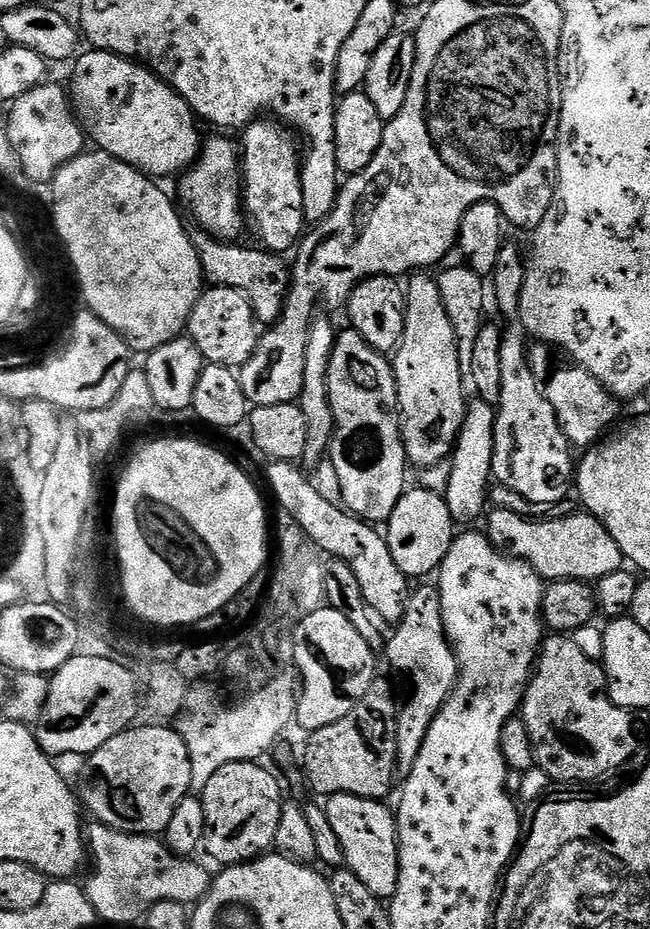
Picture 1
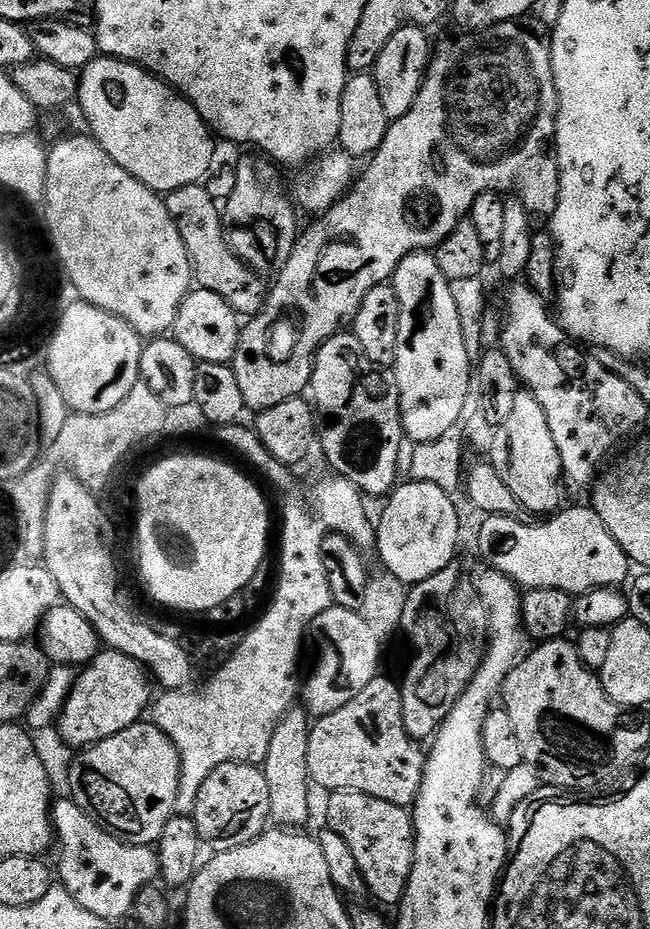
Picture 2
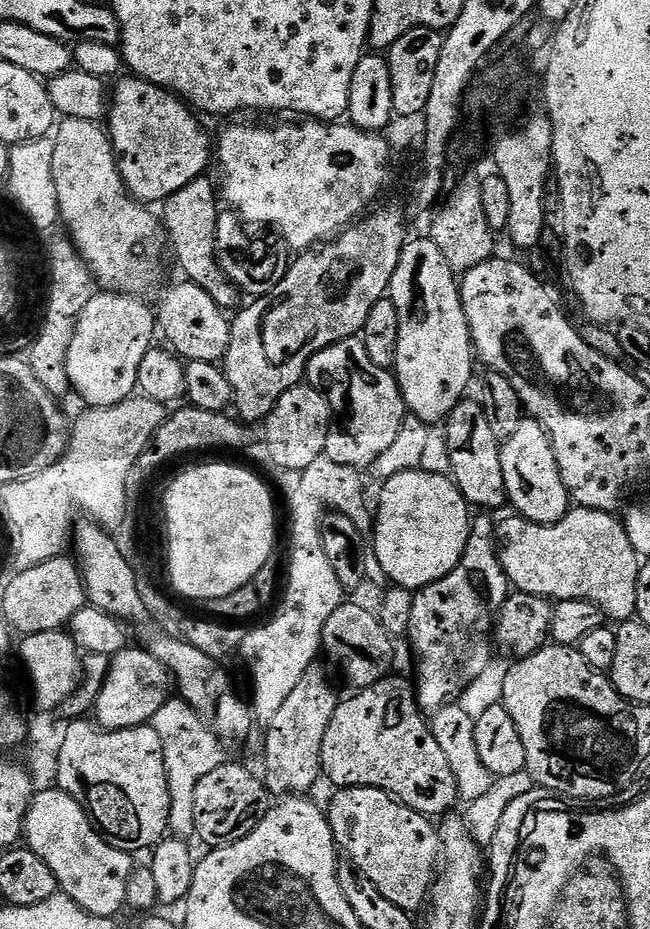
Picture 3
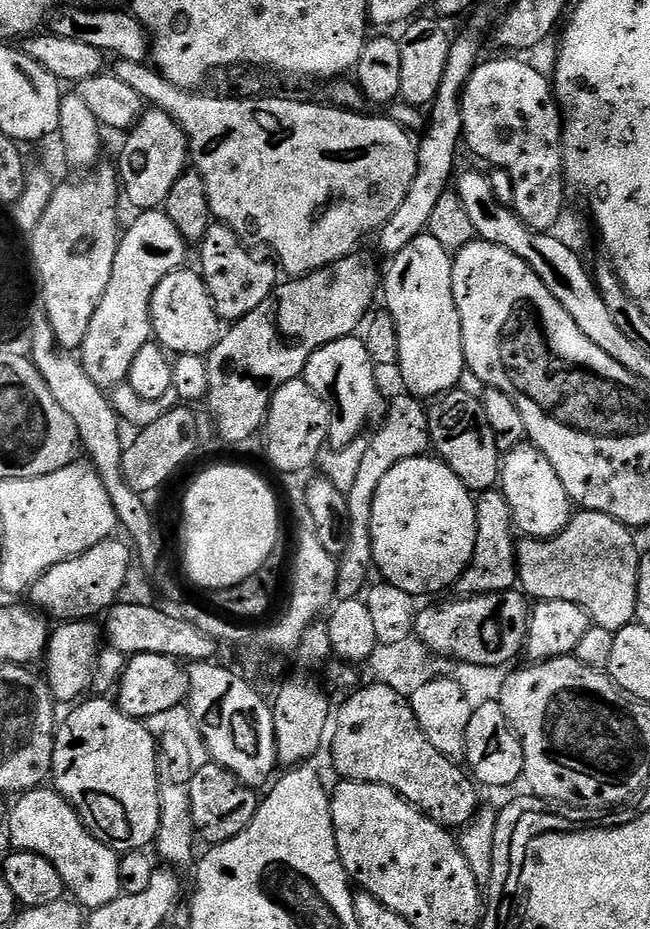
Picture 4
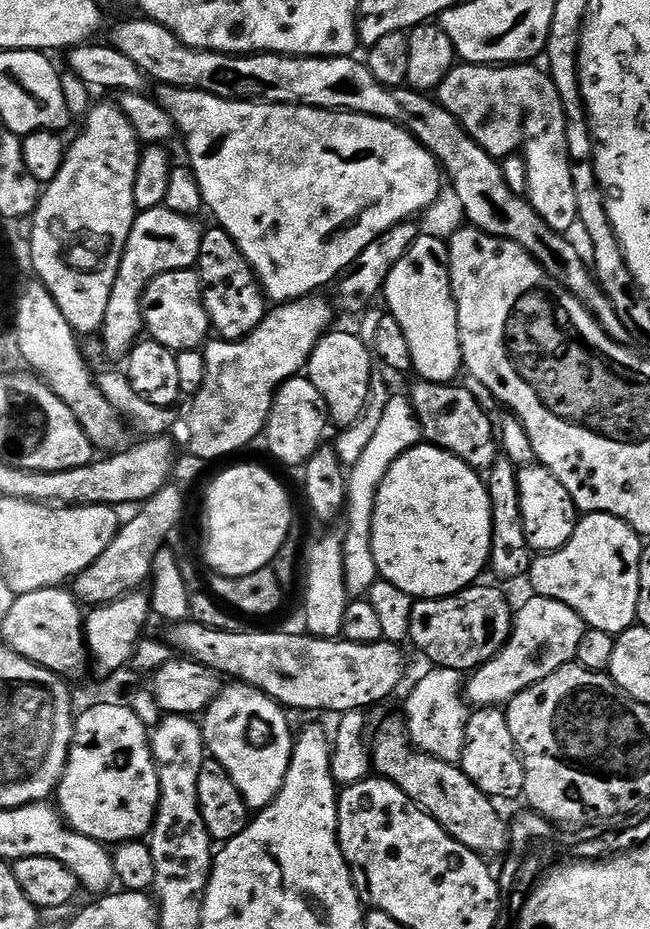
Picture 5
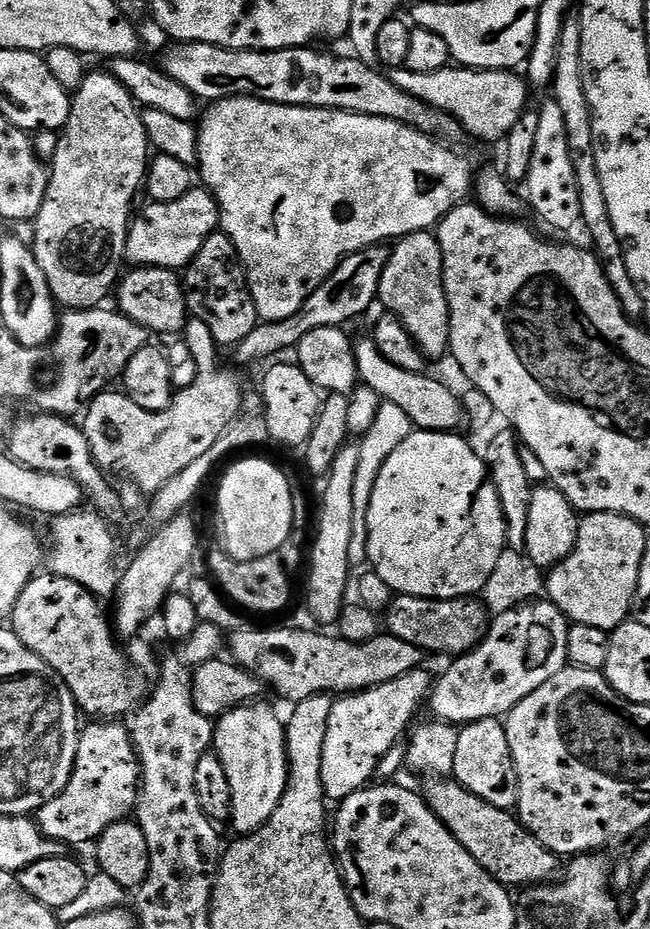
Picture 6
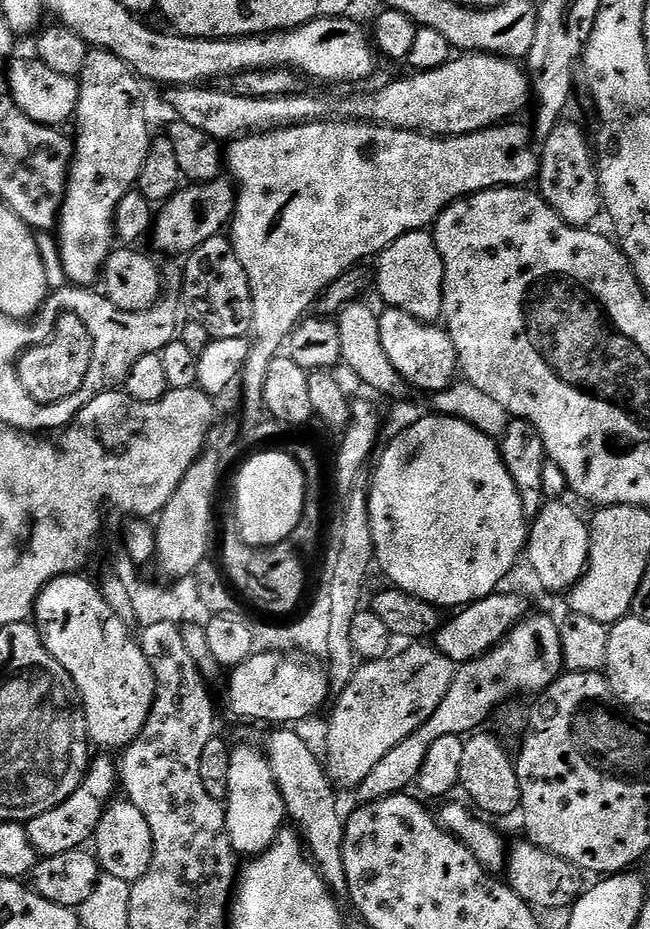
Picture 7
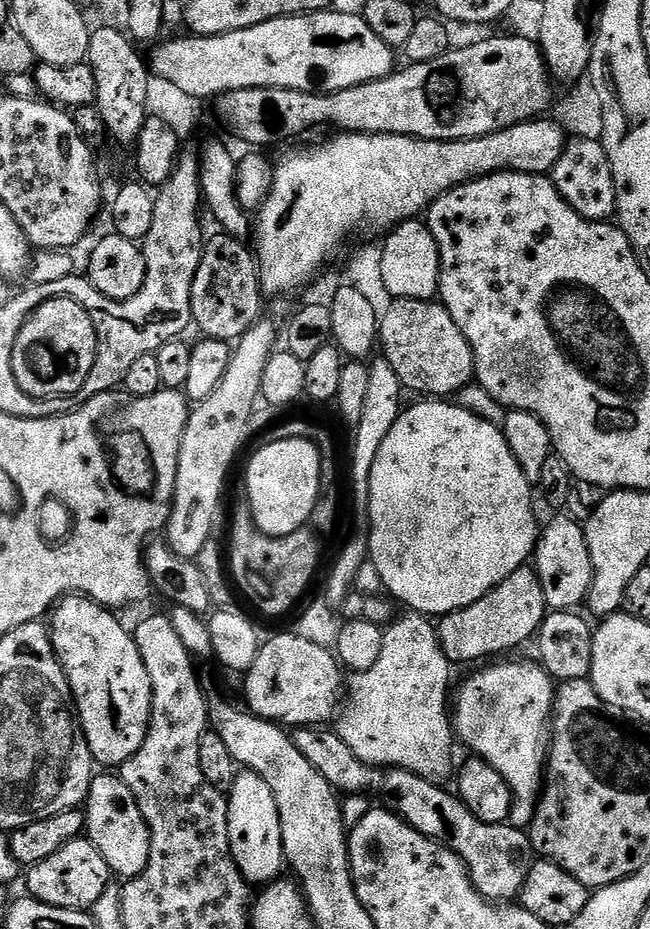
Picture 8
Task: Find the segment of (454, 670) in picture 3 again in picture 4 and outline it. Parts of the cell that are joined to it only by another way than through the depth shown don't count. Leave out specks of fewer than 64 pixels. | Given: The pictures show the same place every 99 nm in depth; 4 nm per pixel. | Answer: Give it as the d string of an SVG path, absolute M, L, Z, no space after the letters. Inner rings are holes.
M503 491L481 492L476 496L476 554L464 575L458 581L458 588L464 594L485 592L510 592L517 587L516 567L517 533L514 531L510 502L506 502Z

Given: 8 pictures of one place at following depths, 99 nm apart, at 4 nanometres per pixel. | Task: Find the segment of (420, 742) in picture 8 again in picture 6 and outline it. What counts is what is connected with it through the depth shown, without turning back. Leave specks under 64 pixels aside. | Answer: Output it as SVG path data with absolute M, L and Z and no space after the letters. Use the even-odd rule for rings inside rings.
M419 667L393 681L333 699L330 723L326 726L326 746L322 746L322 784L329 801L350 798L350 794L373 783L382 758L401 743L400 735L413 727L416 711L423 704L425 707L429 699L434 680L424 671Z

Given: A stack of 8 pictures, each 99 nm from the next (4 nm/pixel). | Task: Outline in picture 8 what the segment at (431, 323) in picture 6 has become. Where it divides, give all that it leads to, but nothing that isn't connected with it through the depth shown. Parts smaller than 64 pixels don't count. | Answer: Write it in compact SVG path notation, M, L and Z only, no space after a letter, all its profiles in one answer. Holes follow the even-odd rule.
M405 220L383 237L382 277L386 289L397 300L432 300L439 293L440 255L427 223Z

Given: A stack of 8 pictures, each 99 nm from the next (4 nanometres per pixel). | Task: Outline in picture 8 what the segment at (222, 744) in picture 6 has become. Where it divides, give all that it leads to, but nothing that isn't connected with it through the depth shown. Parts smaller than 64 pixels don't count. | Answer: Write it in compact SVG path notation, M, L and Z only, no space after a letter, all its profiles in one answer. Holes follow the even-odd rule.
M247 770L237 771L227 797L230 850L234 862L249 885L267 886L283 873L280 871L285 871L286 868L278 802L274 802L274 794L270 786L266 786L266 782L258 778L258 774Z

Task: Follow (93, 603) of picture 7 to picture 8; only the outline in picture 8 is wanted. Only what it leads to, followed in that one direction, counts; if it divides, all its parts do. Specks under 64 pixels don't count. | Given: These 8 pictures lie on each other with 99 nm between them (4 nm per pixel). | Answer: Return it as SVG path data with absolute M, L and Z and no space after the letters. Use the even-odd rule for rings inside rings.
M83 594L63 597L50 616L52 645L72 687L80 729L84 731L93 761L97 765L105 764L108 770L119 769L131 756L138 754L148 733L152 713L152 679L142 662L135 635L129 629L127 632L116 616L119 615L115 611L95 604L89 596Z

